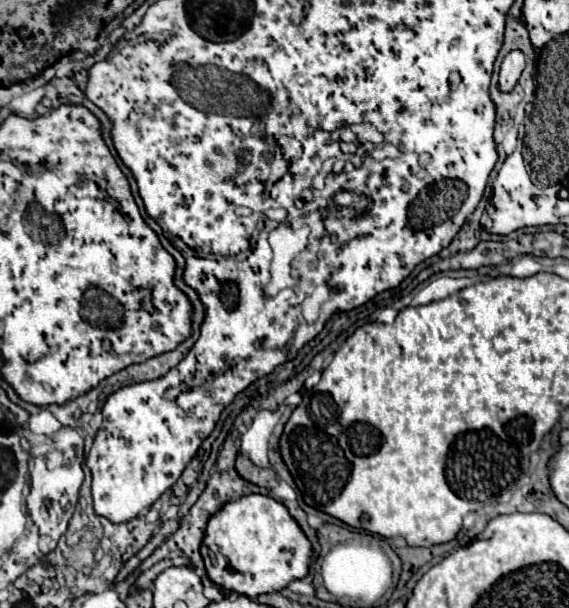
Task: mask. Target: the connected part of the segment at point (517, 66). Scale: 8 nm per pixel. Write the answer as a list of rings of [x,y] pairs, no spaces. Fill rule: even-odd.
[[[516,49],[516,51],[510,51],[504,61],[502,61],[502,67],[500,67],[500,89],[502,91],[512,91],[516,81],[520,79],[522,71],[526,67],[526,55]]]

